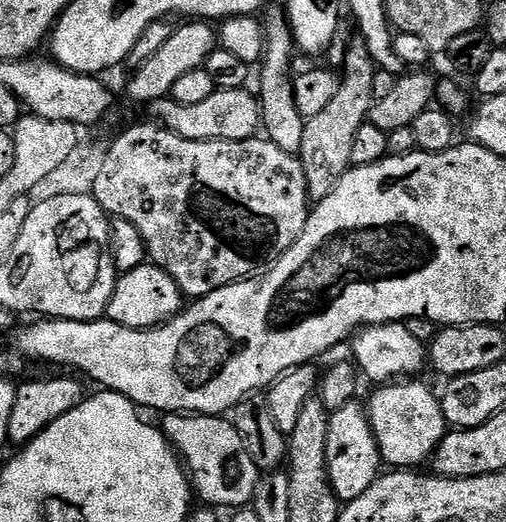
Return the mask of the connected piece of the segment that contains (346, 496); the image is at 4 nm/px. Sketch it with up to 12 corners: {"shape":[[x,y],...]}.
{"shape":[[358,401],[329,417],[325,460],[340,503],[381,473],[379,445]]}

